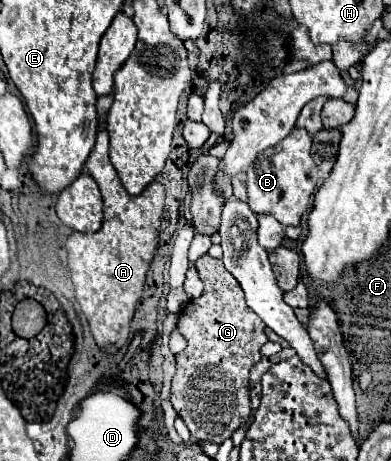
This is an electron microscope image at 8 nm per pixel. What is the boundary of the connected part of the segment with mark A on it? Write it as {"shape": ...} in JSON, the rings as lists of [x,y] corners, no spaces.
{"shape":[[[99,97],[97,99],[97,113],[101,121],[101,131],[97,133],[95,147],[85,163],[89,175],[97,181],[101,195],[103,195],[103,215],[105,221],[97,233],[71,233],[67,239],[67,261],[71,271],[71,281],[75,287],[75,299],[89,321],[91,335],[101,351],[107,355],[117,353],[127,337],[129,337],[129,323],[133,319],[137,301],[141,299],[145,273],[149,263],[155,255],[159,243],[159,227],[163,215],[163,201],[165,189],[161,183],[149,183],[141,195],[129,195],[109,161],[109,139],[107,131],[103,129],[105,115],[111,107],[113,97]]]}

